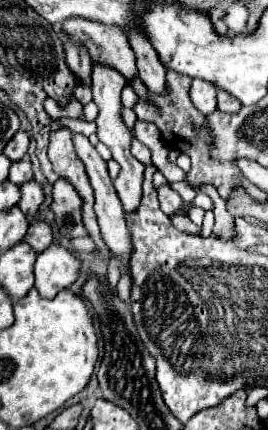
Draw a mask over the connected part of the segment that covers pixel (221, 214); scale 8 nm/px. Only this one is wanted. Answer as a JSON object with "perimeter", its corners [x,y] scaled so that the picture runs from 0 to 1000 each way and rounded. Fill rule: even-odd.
{"perimeter":[[[761,430],[743,442],[776,449],[799,467],[795,495],[802,502],[802,523],[795,542],[821,553],[858,556],[873,549],[873,505],[843,484],[843,467],[828,463],[791,430]]]}

